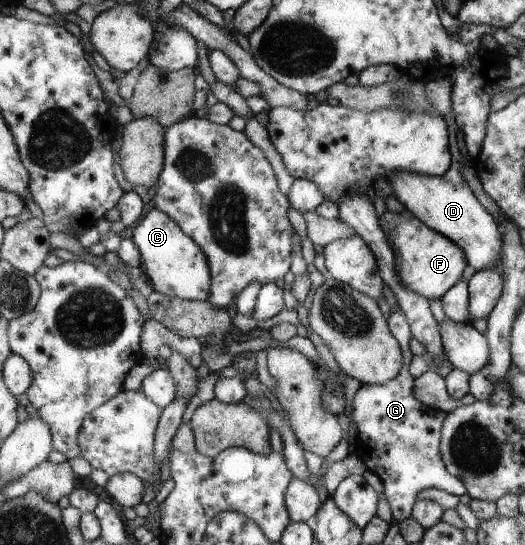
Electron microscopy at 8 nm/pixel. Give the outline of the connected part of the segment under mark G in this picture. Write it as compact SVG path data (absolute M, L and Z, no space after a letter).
M398 305L391 307L387 321L402 347L403 368L398 376L384 385L360 383L352 401L350 417L358 430L353 453L362 458L367 470L376 473L382 480L386 501L390 503L392 511L392 521L399 524L411 516L418 493L424 489L439 489L456 497L466 495L467 491L460 479L448 473L442 461L440 442L447 413L431 408L414 397L412 375L409 373L413 357L410 350L410 339L413 337L410 322Z

